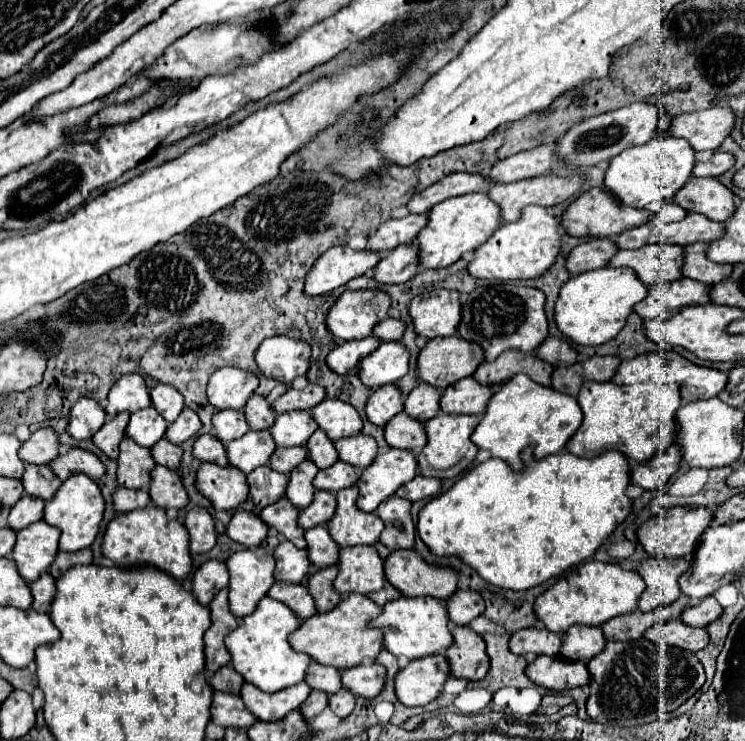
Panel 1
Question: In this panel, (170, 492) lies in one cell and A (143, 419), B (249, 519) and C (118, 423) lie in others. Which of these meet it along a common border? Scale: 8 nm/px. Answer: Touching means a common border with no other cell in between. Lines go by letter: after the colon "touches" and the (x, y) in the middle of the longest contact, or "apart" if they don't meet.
A: apart
B: apart
C: apart

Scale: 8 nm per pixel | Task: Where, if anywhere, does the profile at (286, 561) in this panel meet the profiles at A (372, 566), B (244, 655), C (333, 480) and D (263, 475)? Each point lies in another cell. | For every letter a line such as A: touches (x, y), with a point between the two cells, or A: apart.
A: apart
B: apart
C: apart
D: apart

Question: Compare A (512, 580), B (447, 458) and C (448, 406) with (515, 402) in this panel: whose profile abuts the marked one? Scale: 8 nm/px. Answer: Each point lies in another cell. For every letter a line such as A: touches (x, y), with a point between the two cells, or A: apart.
A: touches (509, 464)
B: touches (472, 432)
C: touches (488, 401)

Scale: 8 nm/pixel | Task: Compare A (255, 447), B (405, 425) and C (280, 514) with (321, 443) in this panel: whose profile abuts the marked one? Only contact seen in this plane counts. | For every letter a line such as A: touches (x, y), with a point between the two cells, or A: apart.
A: apart
B: apart
C: apart

